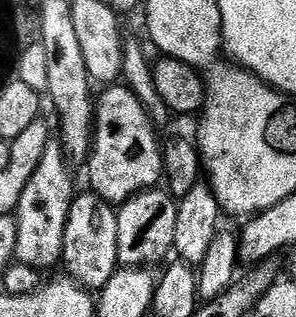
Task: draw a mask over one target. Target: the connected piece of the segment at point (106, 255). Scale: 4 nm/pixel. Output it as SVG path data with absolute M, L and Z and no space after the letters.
M92 192L86 194L78 193L74 197L69 215L67 216L67 228L63 236L63 267L70 279L78 286L84 286L90 292L99 292L111 280L111 276L117 273L119 263L119 224L117 223L117 210L110 203L105 202L101 197Z

